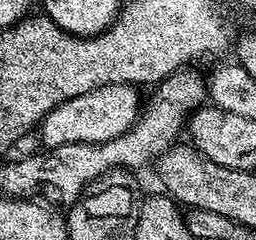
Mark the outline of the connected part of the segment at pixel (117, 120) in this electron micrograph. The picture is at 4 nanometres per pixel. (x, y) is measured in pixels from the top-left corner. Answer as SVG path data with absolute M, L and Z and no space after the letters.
M104 85L100 89L92 89L92 93L84 93L80 97L72 97L64 101L56 109L52 109L40 124L42 131L42 147L53 149L69 143L107 143L132 129L140 118L137 86Z

